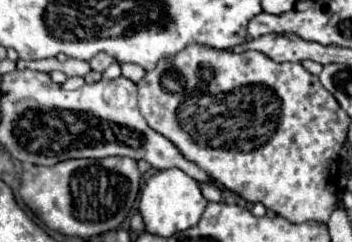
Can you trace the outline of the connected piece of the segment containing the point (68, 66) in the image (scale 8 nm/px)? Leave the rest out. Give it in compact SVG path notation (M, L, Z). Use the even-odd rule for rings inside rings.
M68 59L66 63L60 63L60 71L64 71L68 77L72 75L86 75L90 71L90 65L86 61L78 61L78 59Z

